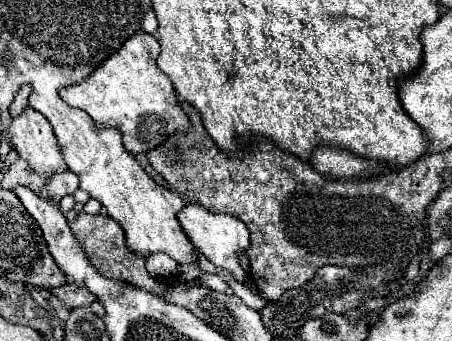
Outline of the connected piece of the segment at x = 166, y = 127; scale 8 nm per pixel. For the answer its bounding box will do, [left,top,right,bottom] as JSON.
[60,32,190,154]

